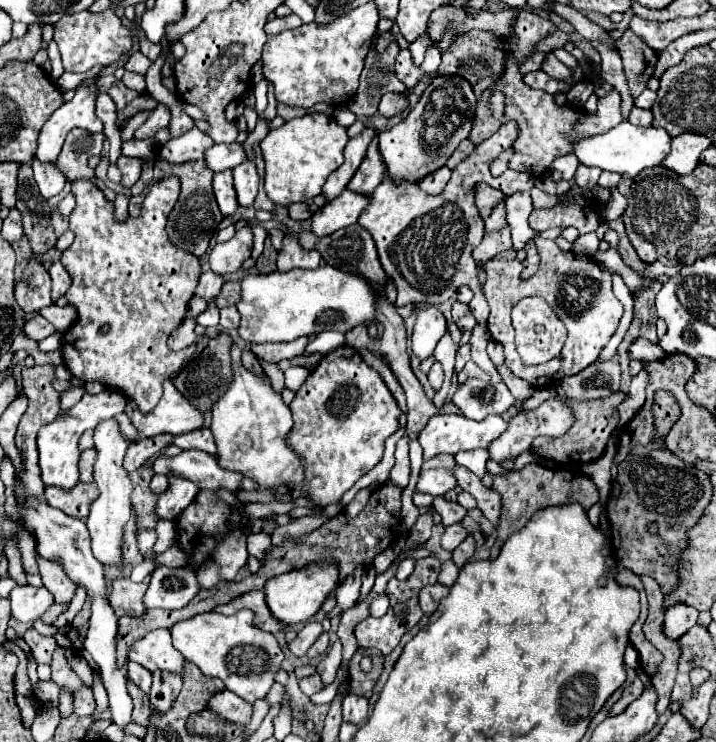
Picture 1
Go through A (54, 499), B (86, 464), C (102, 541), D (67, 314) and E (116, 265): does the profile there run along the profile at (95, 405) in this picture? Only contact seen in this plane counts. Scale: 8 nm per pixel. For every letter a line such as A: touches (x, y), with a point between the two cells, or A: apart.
A: touches (63, 487)
B: touches (78, 466)
C: touches (103, 420)
D: apart
E: touches (116, 391)

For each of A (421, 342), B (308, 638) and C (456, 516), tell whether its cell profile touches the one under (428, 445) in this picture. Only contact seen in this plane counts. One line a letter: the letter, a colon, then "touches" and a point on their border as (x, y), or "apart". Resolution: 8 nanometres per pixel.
A: apart
B: apart
C: apart

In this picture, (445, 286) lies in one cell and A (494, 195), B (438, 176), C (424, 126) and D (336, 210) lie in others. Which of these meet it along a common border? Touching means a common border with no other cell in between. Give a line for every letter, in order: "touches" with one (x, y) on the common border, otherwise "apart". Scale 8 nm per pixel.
A: touches (489, 186)
B: touches (434, 193)
C: touches (401, 180)
D: touches (364, 208)

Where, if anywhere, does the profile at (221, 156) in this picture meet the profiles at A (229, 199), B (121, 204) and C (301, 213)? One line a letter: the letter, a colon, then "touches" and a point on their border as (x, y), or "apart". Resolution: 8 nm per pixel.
A: touches (223, 169)
B: apart
C: apart

